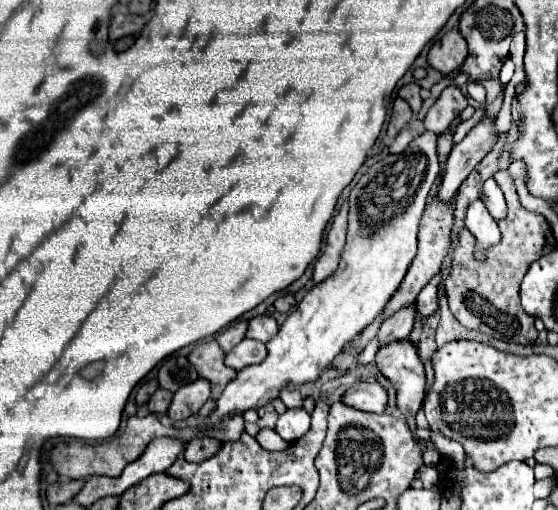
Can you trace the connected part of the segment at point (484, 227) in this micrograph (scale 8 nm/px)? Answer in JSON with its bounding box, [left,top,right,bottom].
[466,200,500,258]

